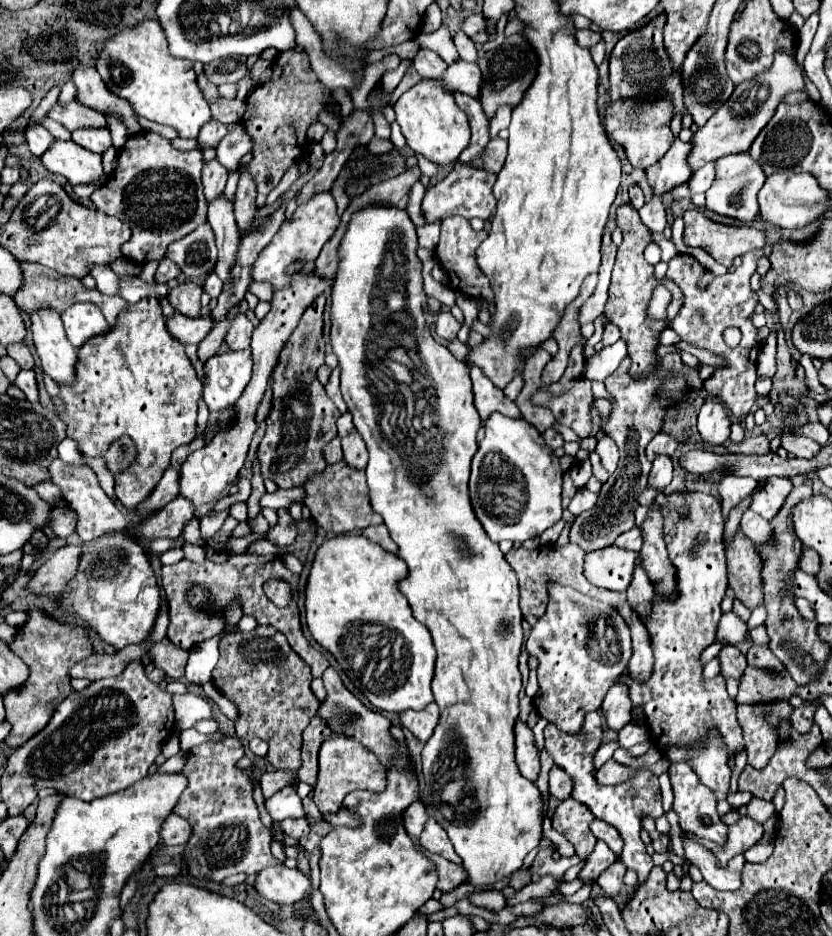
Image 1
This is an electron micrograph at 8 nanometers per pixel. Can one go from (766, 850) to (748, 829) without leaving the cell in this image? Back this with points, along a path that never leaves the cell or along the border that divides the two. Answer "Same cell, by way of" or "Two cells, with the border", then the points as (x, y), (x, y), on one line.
Two cells, with the border (744, 854), (750, 847), (756, 845), (765, 834)

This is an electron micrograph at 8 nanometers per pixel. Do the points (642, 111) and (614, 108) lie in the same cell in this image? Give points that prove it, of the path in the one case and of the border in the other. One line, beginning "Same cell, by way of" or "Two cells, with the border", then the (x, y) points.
Same cell, by way of (628, 108)

